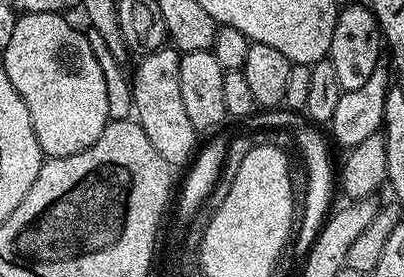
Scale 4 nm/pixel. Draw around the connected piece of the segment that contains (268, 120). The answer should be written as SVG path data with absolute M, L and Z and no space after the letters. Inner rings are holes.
M280 107L271 110L258 110L248 118L247 124L253 129L277 129L279 131L289 131L293 134L293 141L303 159L305 167L305 201L301 203L301 218L299 224L301 227L297 229L295 240L291 245L291 253L294 258L302 259L306 257L311 245L314 243L319 230L322 229L323 223L327 219L330 210L329 203L333 193L333 167L331 165L331 155L329 147L325 141L326 134L319 132L322 130L313 129L310 120L296 110L290 110L286 107ZM310 129L317 131L310 131Z

